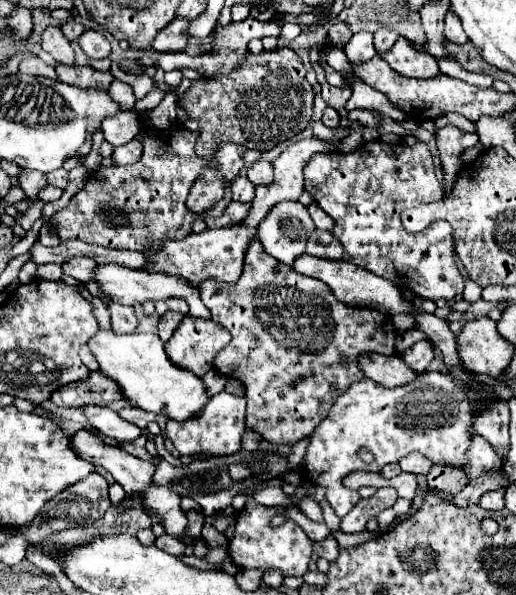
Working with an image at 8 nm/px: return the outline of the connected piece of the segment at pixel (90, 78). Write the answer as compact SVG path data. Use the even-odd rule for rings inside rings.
M56 63L56 75L60 81L66 81L70 85L80 85L80 87L98 87L98 89L108 89L112 83L110 73L96 71L92 67L78 67L78 65L60 65Z

